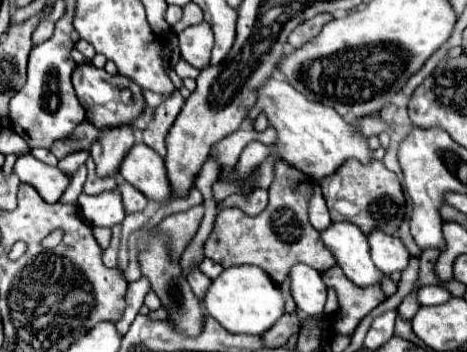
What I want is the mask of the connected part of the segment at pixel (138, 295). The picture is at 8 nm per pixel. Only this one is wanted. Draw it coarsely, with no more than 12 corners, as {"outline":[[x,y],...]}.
{"outline":[[138,280],[128,286],[128,306],[118,322],[126,332],[140,312],[150,288],[150,280]]}

